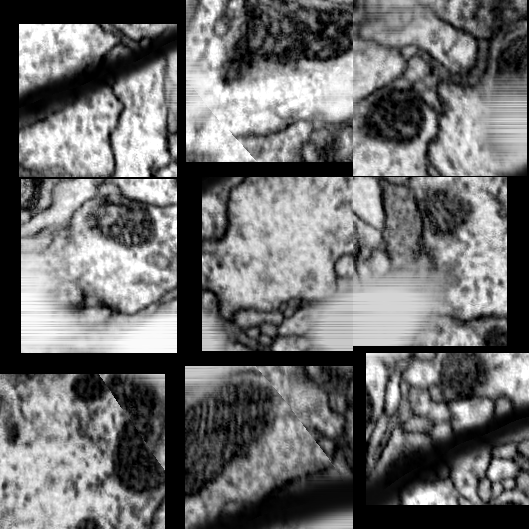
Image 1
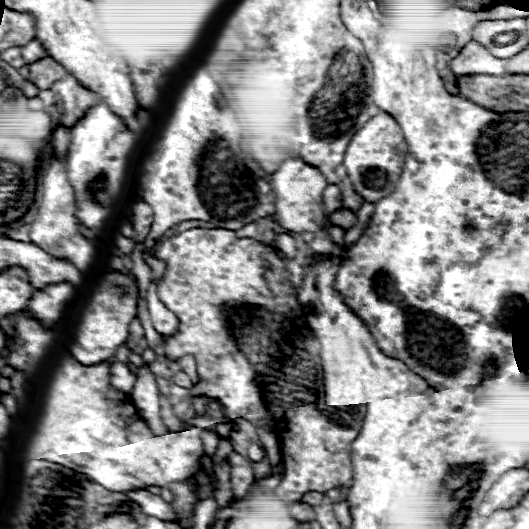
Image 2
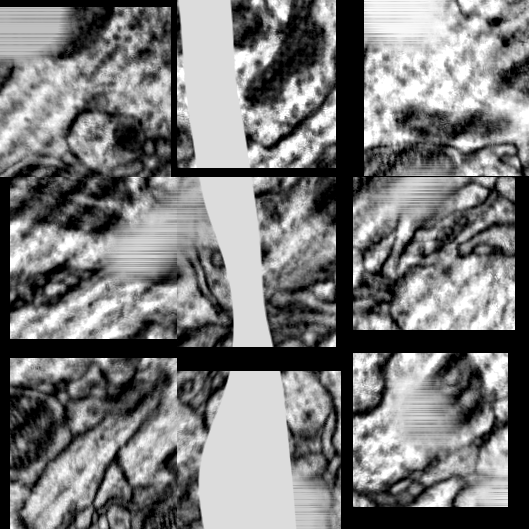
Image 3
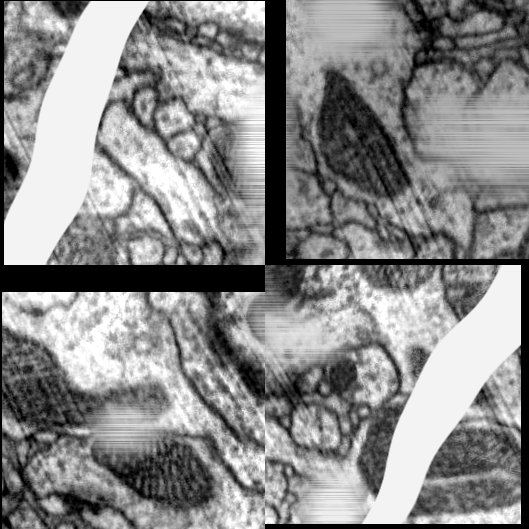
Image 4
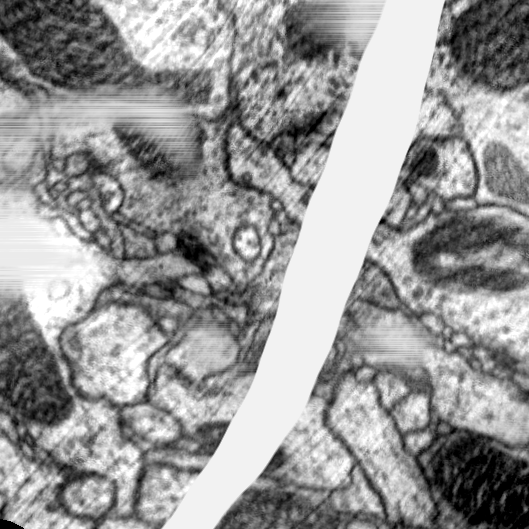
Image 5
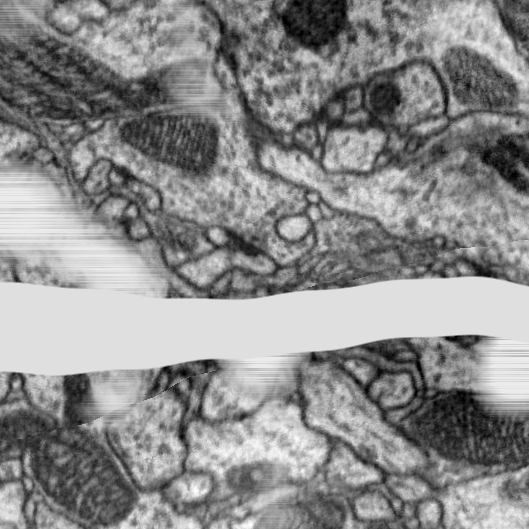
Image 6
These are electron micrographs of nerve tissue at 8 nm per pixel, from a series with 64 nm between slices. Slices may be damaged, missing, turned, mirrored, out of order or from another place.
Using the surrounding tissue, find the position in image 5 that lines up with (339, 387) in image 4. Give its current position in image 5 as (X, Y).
(417, 176)

